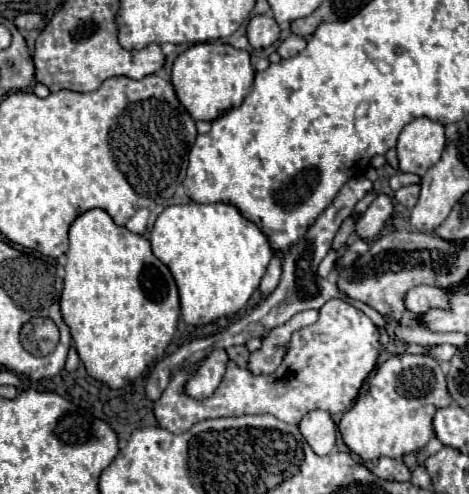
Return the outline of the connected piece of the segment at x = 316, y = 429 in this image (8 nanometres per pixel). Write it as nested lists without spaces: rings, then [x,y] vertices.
[[[325,411],[307,413],[299,423],[299,431],[317,455],[327,455],[335,449],[337,427],[329,413]]]

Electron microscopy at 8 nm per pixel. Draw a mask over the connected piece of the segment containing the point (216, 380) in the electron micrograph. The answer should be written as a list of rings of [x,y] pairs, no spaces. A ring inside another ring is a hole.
[[[213,349],[203,363],[197,367],[197,371],[193,371],[183,387],[187,397],[193,399],[203,399],[203,397],[211,397],[215,393],[215,389],[219,387],[223,375],[225,375],[225,367],[227,367],[227,353],[225,349]]]

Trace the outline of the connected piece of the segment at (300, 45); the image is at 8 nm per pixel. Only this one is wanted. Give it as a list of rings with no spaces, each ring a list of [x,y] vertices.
[[[289,35],[285,41],[281,41],[281,45],[277,47],[277,53],[283,59],[287,59],[287,57],[295,57],[303,49],[305,49],[305,39],[299,35]]]

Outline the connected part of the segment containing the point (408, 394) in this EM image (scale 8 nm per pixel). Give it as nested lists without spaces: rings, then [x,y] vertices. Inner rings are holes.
[[[395,355],[373,371],[367,391],[343,413],[339,433],[345,445],[363,461],[377,461],[379,457],[399,459],[405,453],[421,451],[435,437],[433,415],[449,403],[451,395],[445,385],[445,375],[433,357]]]

